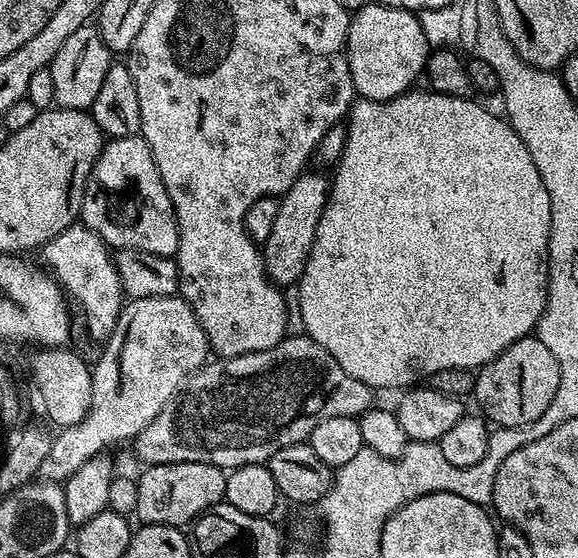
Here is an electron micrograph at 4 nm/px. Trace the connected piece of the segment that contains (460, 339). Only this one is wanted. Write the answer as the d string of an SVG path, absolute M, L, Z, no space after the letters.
M409 90L402 96L395 96L392 100L365 100L360 98L353 103L346 117L348 137L344 140L344 153L340 156L340 165L336 168L336 177L334 175L331 177L328 201L322 210L322 218L318 222L318 234L314 234L314 246L310 250L310 258L306 262L306 270L300 275L298 281L300 320L304 323L303 331L311 340L318 342L318 346L322 346L322 350L326 350L326 354L330 354L330 358L334 358L334 362L338 362L338 366L342 366L342 370L346 370L346 374L350 374L350 378L358 378L358 382L366 382L366 386L373 390L379 390L379 388L407 390L427 381L430 374L438 374L438 370L450 370L451 368L479 370L483 368L491 360L498 358L498 354L502 354L502 350L506 350L506 346L518 342L524 336L533 335L537 322L544 315L544 307L548 301L550 194L542 182L542 174L538 174L538 166L534 166L534 158L530 158L530 150L526 150L526 142L522 142L522 138L518 138L518 134L503 115L497 114L495 116L490 109L475 104L475 99L466 96L447 96L431 90L416 91Z

